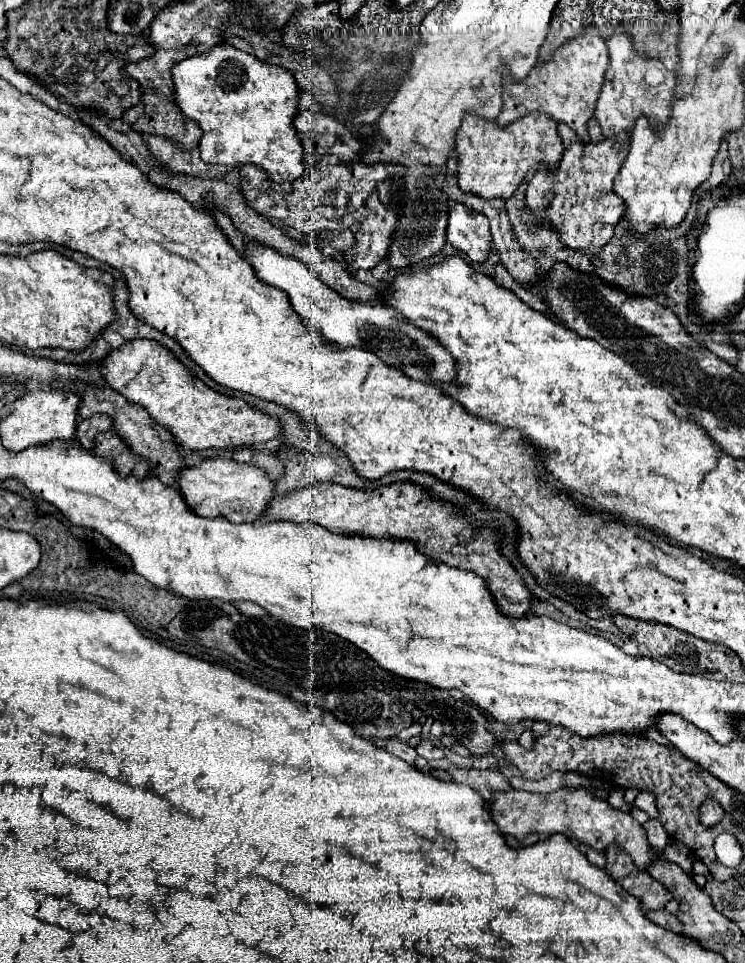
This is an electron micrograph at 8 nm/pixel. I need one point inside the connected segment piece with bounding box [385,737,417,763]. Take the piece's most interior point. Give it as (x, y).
(400, 749)

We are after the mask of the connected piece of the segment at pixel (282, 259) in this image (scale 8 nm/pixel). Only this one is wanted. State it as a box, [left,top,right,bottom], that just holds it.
[243,241,457,385]

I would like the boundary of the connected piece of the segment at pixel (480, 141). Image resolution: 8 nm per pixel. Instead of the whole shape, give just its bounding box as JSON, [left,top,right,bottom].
[457,113,563,199]

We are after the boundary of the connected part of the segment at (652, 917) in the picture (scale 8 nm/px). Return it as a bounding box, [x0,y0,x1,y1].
[645,909,681,933]

